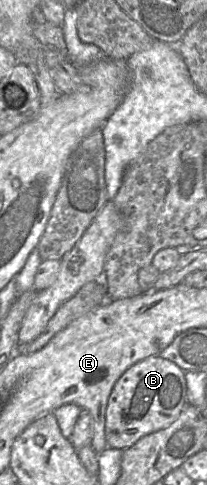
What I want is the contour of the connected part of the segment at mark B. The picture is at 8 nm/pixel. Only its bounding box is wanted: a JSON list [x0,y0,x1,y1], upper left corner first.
[105,355,187,449]

